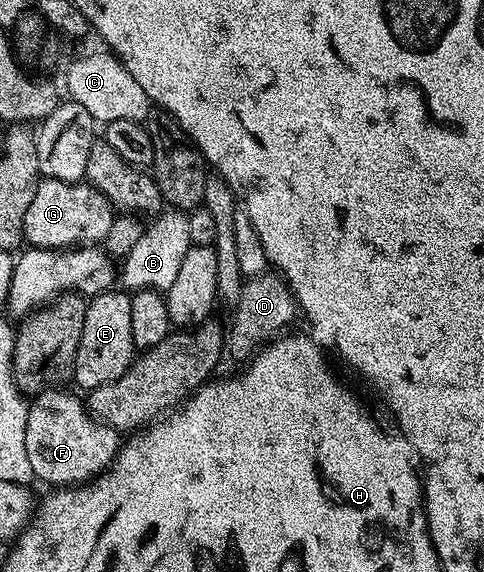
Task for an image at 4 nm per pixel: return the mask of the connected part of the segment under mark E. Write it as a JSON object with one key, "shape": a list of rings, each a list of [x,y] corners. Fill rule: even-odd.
{"shape":[[[119,289],[105,290],[103,294],[91,295],[88,307],[86,308],[86,320],[82,320],[82,336],[76,349],[76,360],[72,363],[70,370],[76,373],[76,382],[84,392],[98,388],[102,384],[110,384],[118,380],[128,371],[128,367],[134,361],[134,347],[132,345],[132,333],[130,332],[130,304],[131,297]]]}

